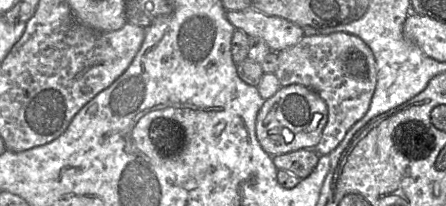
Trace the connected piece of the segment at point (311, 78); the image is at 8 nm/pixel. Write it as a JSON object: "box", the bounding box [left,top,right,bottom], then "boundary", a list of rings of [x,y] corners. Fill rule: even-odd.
{"box":[274,32,377,155],"boundary":[[[336,32],[304,35],[295,45],[277,53],[278,67],[274,74],[280,85],[303,85],[317,92],[326,102],[328,120],[315,150],[319,155],[329,155],[369,109],[377,83],[376,60],[372,50],[358,36]]]}

